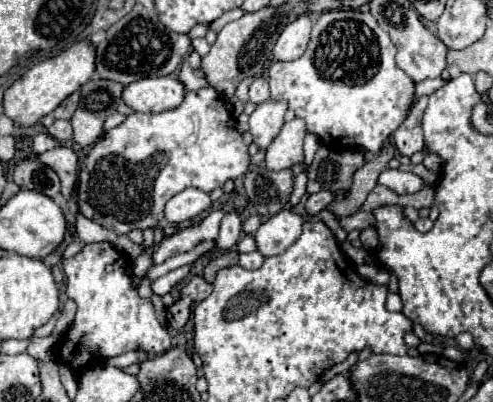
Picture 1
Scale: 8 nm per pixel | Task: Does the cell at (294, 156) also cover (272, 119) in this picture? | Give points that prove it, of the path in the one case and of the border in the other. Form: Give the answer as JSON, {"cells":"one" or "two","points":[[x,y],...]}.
{"cells":"two","points":[[266,151],[281,131],[284,122]]}

